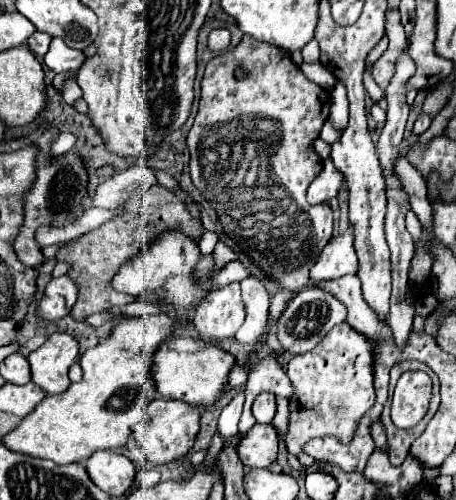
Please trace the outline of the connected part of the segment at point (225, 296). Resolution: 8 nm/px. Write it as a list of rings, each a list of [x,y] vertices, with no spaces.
[[[233,282],[221,290],[209,290],[193,314],[197,332],[215,338],[234,336],[244,319],[245,304],[241,300],[239,282]]]

